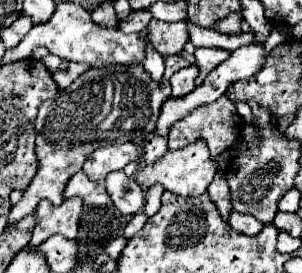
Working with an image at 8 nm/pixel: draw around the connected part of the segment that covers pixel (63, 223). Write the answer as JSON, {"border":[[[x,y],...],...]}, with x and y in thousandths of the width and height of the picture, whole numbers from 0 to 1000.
{"border":[[[222,725],[202,755],[175,755],[142,733],[123,755],[123,828],[96,901],[129,901],[175,857],[209,857],[215,872],[248,872],[262,835],[262,791],[275,762],[275,725]]]}

